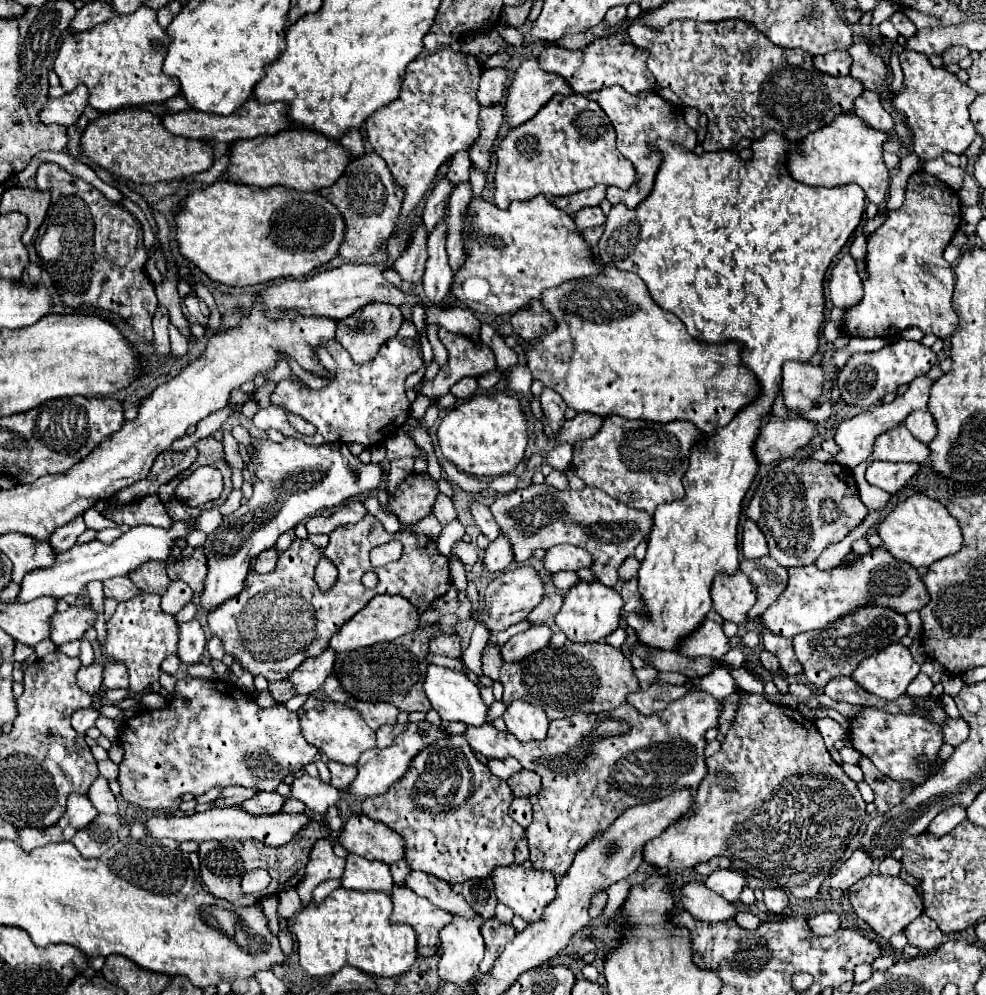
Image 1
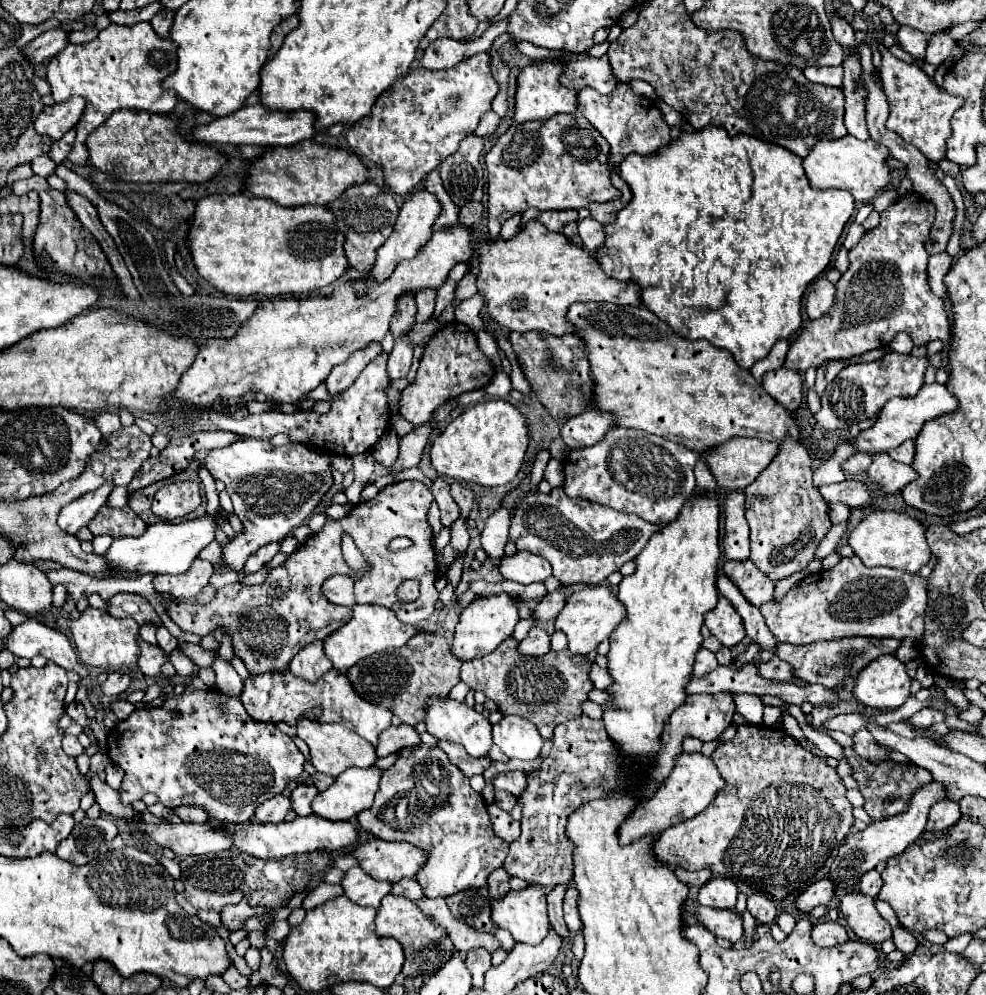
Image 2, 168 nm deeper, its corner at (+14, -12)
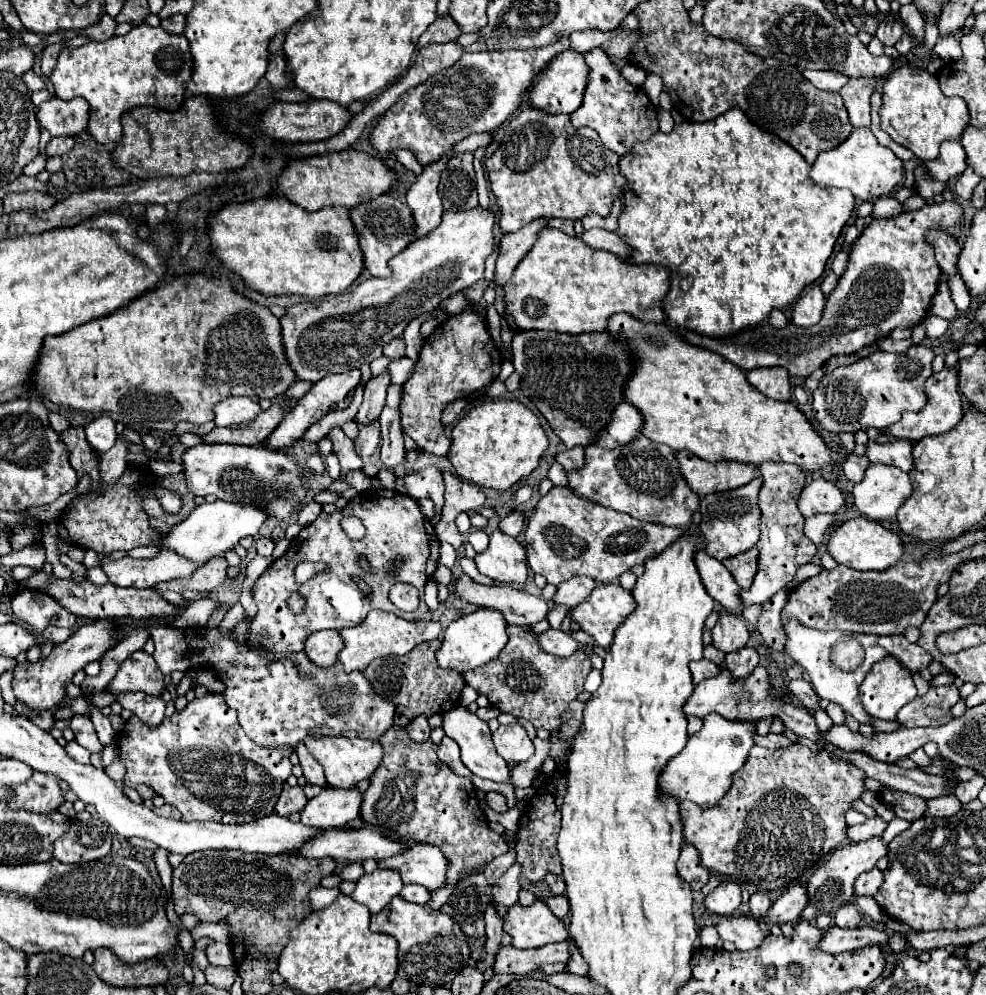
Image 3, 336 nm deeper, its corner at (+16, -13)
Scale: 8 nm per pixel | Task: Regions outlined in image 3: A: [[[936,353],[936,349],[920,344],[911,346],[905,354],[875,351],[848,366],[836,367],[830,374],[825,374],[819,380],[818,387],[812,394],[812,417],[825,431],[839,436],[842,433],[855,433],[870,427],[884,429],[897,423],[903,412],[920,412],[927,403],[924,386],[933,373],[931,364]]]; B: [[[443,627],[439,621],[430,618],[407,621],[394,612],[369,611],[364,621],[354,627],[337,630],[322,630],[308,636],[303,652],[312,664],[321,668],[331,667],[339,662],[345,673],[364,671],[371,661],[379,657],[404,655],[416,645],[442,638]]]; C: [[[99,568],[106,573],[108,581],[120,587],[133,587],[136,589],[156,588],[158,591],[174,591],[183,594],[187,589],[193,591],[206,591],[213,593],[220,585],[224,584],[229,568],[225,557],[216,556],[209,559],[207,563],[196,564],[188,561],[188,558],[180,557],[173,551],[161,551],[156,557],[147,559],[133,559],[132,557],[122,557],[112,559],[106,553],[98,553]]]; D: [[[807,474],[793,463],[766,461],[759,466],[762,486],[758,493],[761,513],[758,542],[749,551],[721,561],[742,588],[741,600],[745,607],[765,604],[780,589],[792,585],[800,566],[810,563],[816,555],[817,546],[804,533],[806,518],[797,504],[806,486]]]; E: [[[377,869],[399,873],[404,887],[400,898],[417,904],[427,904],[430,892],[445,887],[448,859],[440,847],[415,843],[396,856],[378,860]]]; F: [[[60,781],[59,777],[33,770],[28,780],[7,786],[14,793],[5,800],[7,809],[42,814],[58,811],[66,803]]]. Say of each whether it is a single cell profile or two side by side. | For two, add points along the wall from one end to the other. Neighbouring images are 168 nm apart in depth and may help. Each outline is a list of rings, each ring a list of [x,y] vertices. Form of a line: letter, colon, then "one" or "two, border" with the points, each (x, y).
A: one
B: two, border (338, 631), (342, 647), (336, 653), (337, 661)
C: two, border (199, 564), (189, 574), (161, 581), (155, 587)
D: two, border (755, 546), (757, 549), (757, 569), (750, 586), (743, 590)
E: two, border (404, 885), (409, 883), (421, 884), (429, 892)
F: one

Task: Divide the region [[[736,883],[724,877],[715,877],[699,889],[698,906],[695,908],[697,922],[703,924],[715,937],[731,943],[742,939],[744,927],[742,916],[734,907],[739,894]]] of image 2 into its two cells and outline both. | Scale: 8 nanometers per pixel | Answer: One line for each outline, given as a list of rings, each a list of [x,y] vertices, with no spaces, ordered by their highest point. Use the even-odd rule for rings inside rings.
[[[715,877],[699,889],[698,902],[701,906],[733,910],[737,904],[739,894],[736,883],[724,877]]]
[[[698,904],[695,908],[695,918],[715,937],[722,937],[731,943],[742,939],[742,933],[745,932],[742,916],[734,909],[708,908]]]

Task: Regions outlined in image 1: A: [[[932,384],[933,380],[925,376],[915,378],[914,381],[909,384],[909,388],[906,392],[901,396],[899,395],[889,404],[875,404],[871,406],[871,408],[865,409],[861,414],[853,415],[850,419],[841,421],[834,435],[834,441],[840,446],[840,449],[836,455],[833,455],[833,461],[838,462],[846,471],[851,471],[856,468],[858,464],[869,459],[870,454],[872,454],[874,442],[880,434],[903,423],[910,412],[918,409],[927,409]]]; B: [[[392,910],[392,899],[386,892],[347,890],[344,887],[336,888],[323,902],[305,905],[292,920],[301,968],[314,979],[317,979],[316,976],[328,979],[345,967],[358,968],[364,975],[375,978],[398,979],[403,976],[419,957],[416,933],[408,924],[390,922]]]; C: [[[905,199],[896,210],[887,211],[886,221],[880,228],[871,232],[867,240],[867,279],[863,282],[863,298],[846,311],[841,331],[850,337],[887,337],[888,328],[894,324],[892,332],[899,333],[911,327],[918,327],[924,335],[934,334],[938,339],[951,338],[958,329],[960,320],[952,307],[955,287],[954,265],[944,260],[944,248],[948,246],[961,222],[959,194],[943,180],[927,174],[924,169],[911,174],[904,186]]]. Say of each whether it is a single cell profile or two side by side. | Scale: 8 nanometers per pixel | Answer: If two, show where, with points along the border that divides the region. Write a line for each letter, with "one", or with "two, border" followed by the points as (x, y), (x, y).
A: one
B: one
C: one

